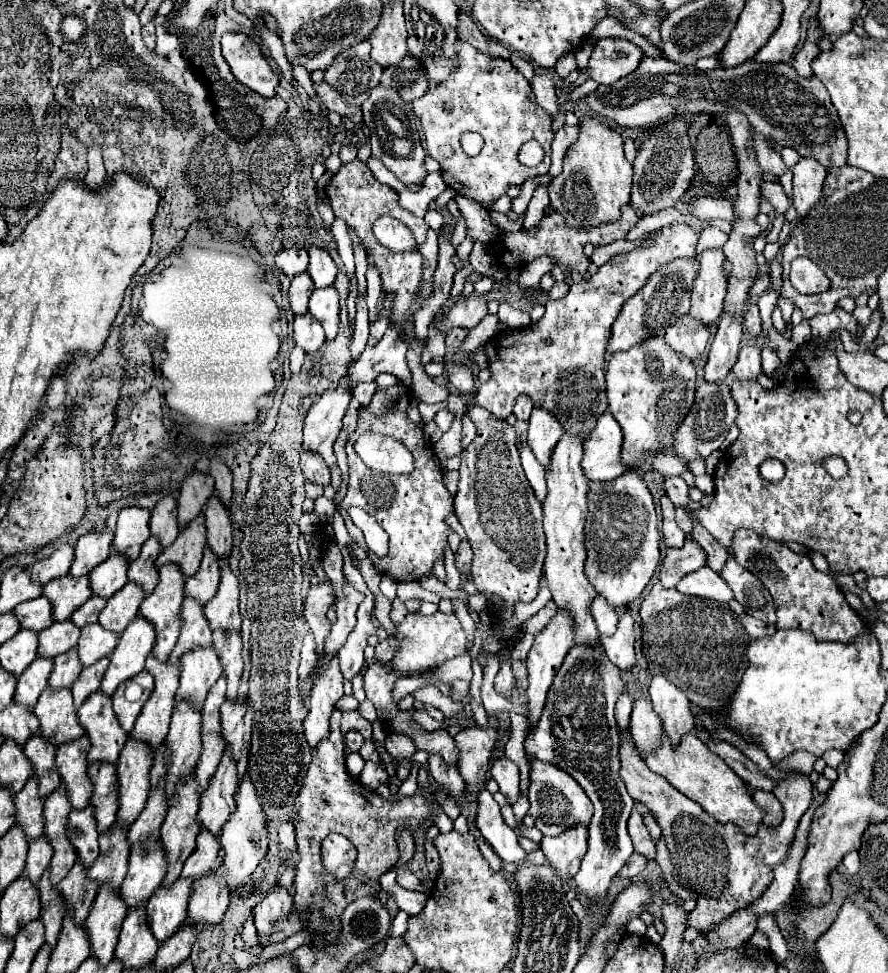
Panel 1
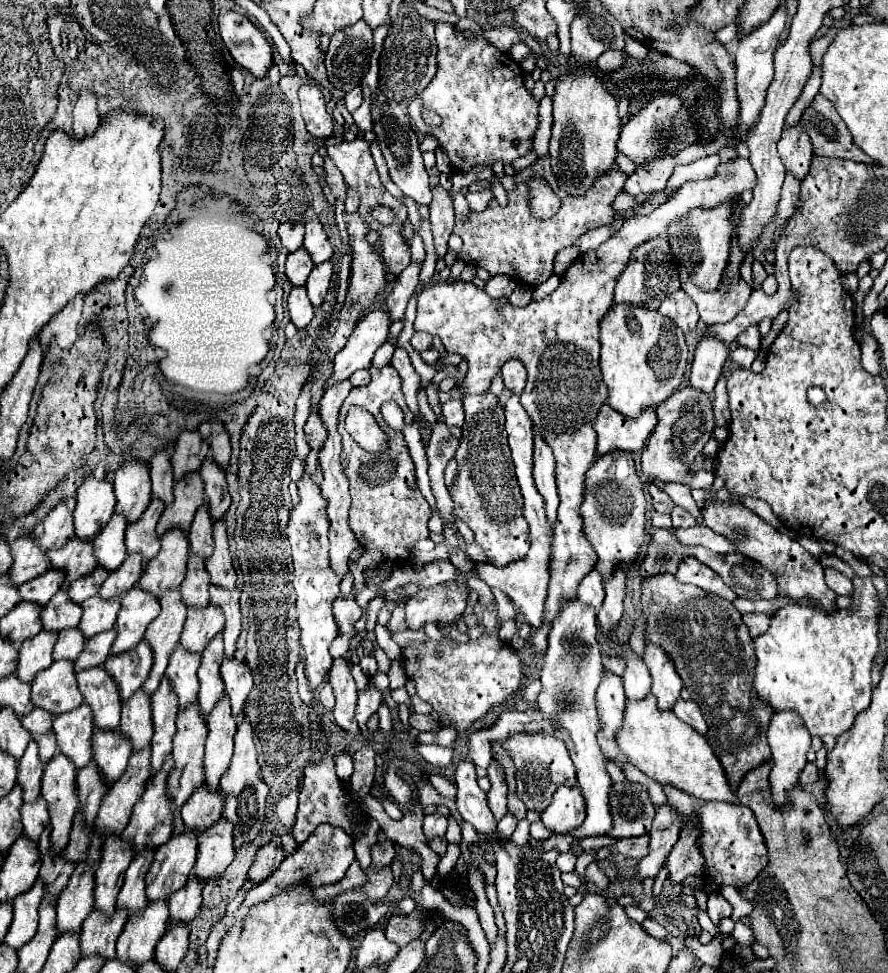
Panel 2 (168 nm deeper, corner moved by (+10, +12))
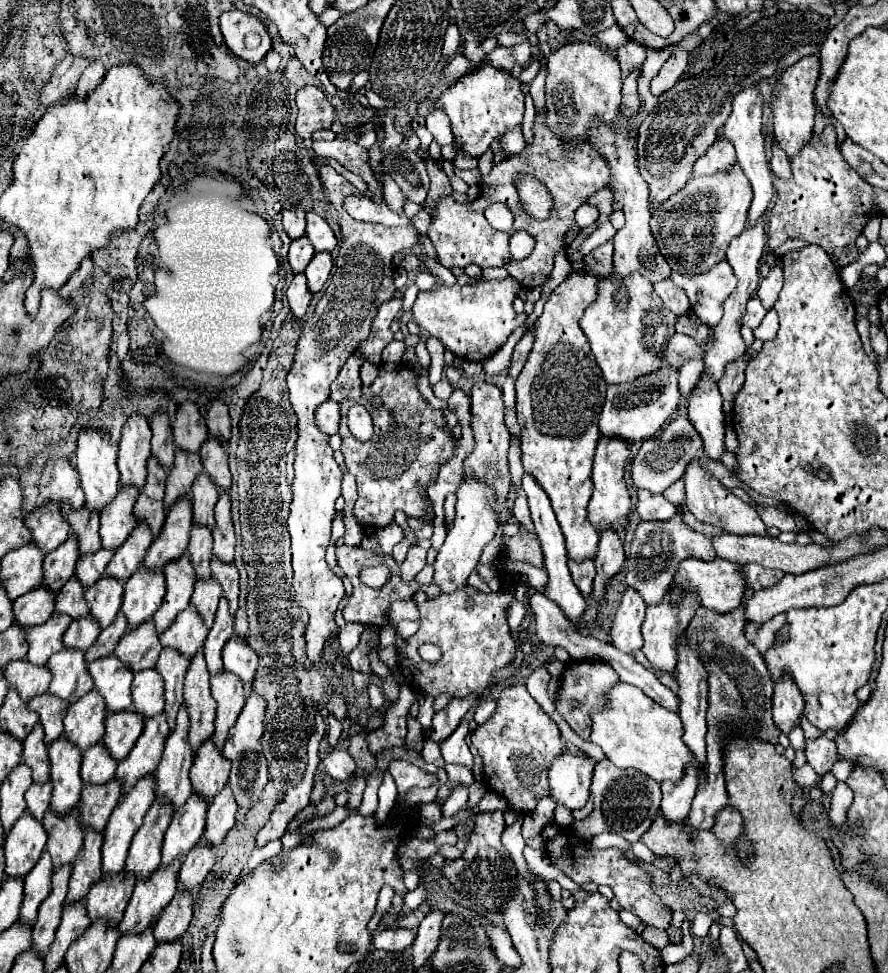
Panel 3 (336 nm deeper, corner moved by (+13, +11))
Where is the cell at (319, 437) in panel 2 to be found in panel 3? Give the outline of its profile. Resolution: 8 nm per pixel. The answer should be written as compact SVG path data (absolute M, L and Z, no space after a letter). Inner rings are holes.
M326 400L318 410L316 410L316 426L320 432L332 436L338 432L338 424L340 424L340 404Z

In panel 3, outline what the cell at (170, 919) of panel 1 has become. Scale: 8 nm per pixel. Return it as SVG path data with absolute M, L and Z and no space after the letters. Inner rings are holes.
M192 794L184 804L184 808L180 808L176 816L172 816L172 822L164 836L160 868L170 866L176 858L188 856L188 852L198 844L198 840L204 834L206 808L208 808L208 802Z

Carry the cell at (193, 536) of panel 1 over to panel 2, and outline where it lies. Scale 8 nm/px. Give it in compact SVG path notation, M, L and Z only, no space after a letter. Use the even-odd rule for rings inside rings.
M199 471L187 473L181 481L175 483L173 487L173 503L171 507L165 507L159 523L157 523L157 535L163 535L171 527L181 527L183 531L189 531L191 519L205 503L205 491L203 491L203 479Z

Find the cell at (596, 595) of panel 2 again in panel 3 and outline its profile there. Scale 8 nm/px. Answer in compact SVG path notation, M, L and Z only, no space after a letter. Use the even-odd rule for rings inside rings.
M588 560L588 562L582 562L582 564L576 564L576 562L568 562L570 566L570 572L572 572L572 580L574 584L578 586L580 594L582 596L590 596L592 594L592 582L594 582L594 562Z

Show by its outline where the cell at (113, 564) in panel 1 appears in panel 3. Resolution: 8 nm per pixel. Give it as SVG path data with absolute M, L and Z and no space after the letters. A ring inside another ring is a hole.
M120 488L120 496L104 508L100 514L100 538L102 538L102 548L106 550L118 550L124 540L132 534L136 522L132 508L136 504L138 492L134 488Z

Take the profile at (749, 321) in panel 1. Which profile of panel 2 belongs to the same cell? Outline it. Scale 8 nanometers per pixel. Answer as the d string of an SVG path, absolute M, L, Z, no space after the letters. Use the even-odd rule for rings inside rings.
M743 279L739 283L727 283L727 291L723 291L723 285L713 291L703 291L687 281L681 281L681 289L695 301L705 325L731 321L747 305L751 295L751 287Z

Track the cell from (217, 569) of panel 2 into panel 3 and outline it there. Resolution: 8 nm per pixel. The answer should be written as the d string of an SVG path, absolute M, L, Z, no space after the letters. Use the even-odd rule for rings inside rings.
M220 492L218 502L214 506L216 512L216 528L212 530L214 536L214 548L212 556L220 562L232 564L234 560L234 526L232 526L232 516L230 516L230 496L228 492Z

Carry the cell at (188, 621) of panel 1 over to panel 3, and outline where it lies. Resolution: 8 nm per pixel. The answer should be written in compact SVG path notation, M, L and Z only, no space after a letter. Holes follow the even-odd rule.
M194 524L188 544L188 560L198 580L210 580L210 558L212 558L212 532L208 528L200 528Z

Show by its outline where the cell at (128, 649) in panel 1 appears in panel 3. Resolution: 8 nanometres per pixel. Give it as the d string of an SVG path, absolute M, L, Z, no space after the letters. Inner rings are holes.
M142 568L124 584L122 614L128 620L128 628L134 630L154 616L164 598L164 574L152 576Z

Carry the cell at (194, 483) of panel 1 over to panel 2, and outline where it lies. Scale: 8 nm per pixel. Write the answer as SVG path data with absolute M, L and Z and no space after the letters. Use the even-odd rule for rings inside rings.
M181 431L175 445L175 453L171 457L175 481L179 481L189 471L197 471L207 455L209 445L201 439L199 431Z

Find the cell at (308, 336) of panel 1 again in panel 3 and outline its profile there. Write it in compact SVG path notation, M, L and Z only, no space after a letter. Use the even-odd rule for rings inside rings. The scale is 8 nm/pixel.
M296 274L288 292L288 302L290 302L290 310L296 318L302 318L308 310L308 304L312 300L312 294L308 292L308 286L306 286L306 276L304 274Z

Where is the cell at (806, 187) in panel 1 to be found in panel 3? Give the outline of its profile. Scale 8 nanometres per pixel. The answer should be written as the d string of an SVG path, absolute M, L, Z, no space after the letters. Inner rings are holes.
M806 56L798 60L792 68L788 68L776 86L776 98L770 100L770 108L774 114L774 136L778 146L788 154L796 156L804 144L812 138L812 124L814 124L814 88L820 76L820 62L816 56Z

